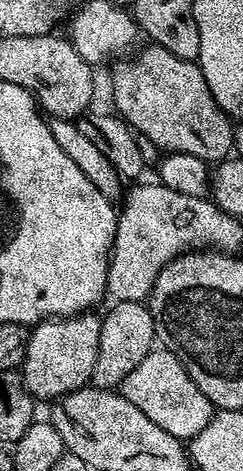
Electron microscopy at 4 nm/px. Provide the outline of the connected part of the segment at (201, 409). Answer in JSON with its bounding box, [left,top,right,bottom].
[118,347,214,443]

